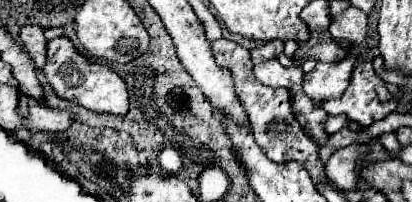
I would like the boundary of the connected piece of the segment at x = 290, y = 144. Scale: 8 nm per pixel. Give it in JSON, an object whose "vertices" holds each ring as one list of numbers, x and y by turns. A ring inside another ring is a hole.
{"vertices":[[217,39,211,43,211,53,215,57,215,63,227,65,227,69,233,75,235,81,235,91,237,97,241,99,241,105,245,107,249,121,251,121,251,129,253,135,259,143,259,147,265,151,265,155,275,161,275,163,287,163,287,161,299,161,311,175,313,183,325,183,325,173,323,173,323,163,319,161,319,147,317,143,303,131,303,127,299,125,299,121,293,115,291,106,291,96,286,88,267,87,263,83,259,83,253,75,253,61,249,59,249,51,241,45,237,45,235,41,229,39]]}

